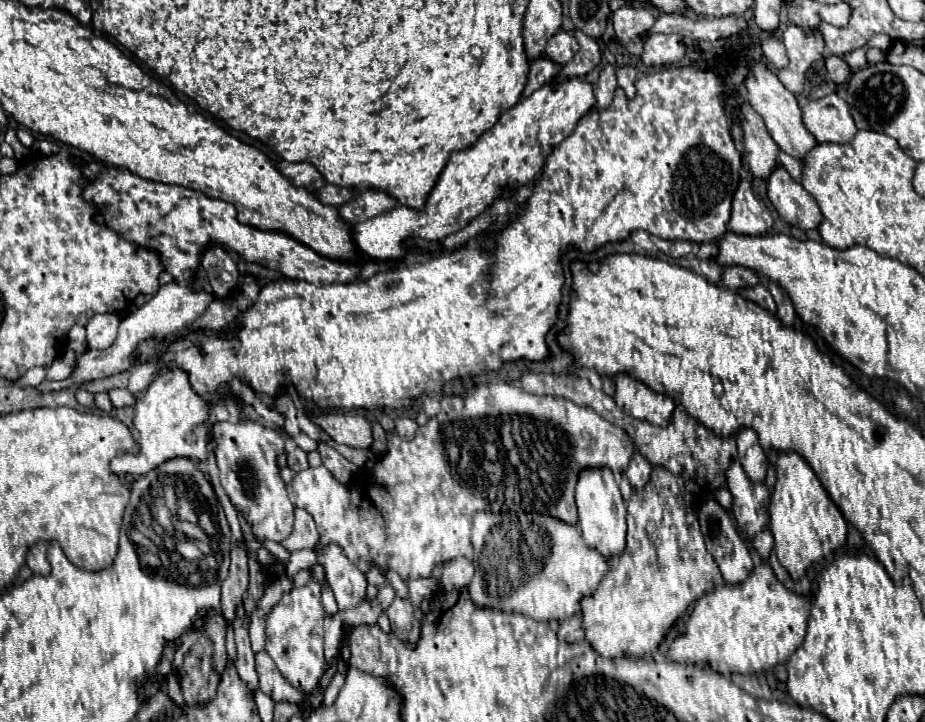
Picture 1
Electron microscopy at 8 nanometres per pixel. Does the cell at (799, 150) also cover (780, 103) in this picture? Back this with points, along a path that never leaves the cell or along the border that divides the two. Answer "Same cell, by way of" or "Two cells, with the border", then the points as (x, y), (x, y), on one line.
Same cell, by way of (790, 127)

